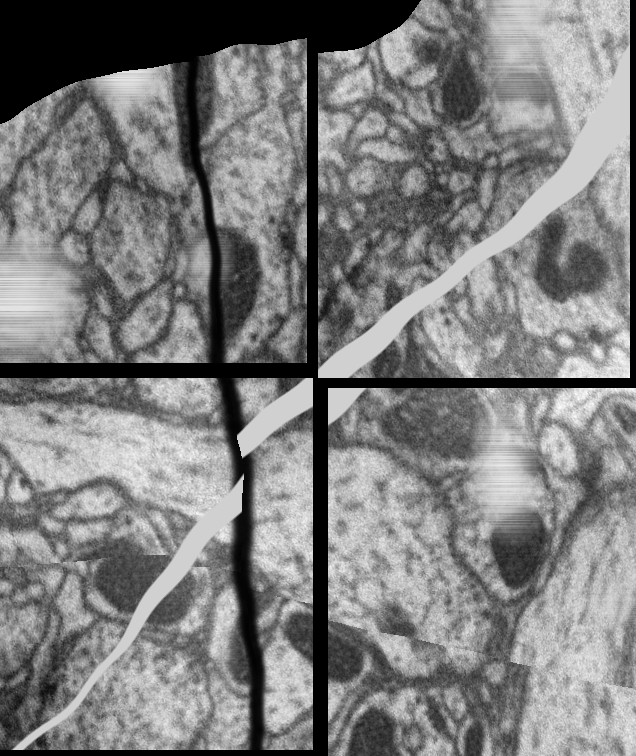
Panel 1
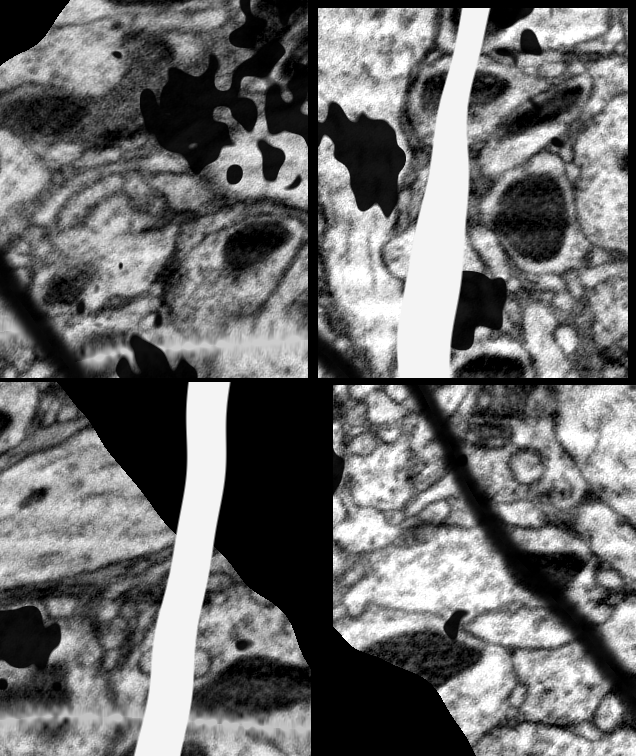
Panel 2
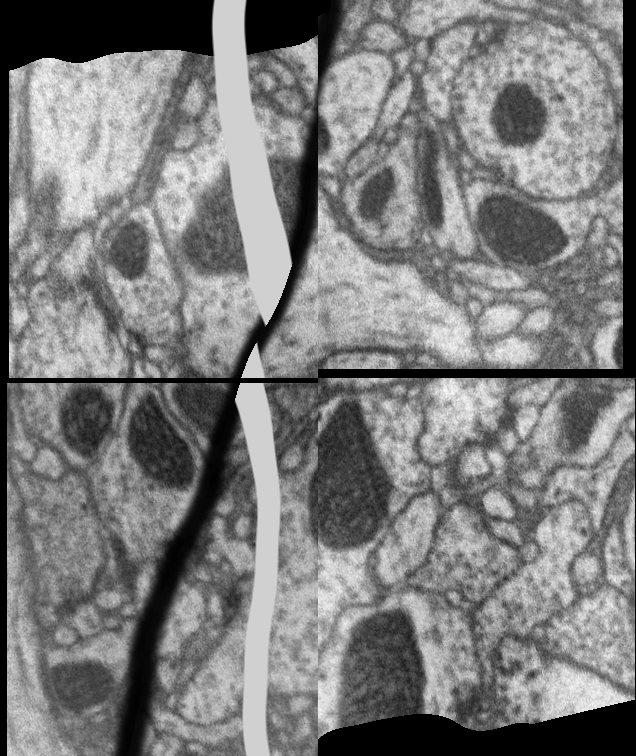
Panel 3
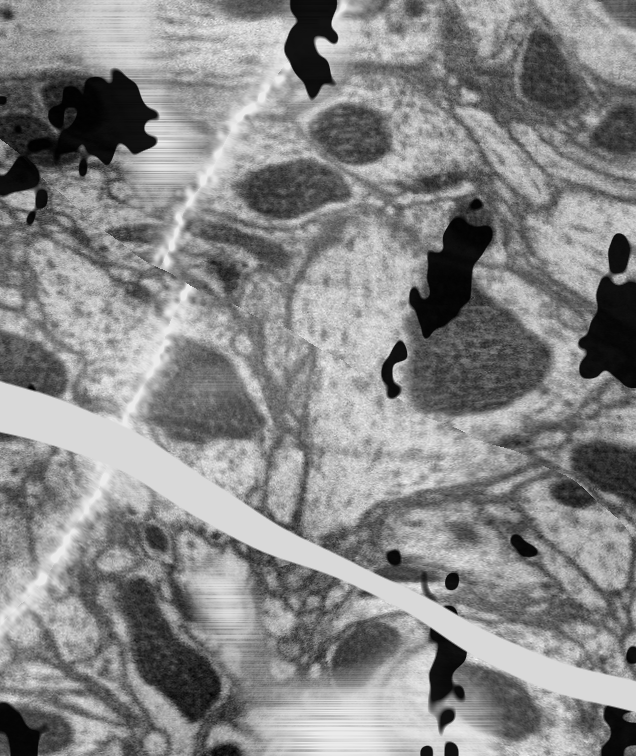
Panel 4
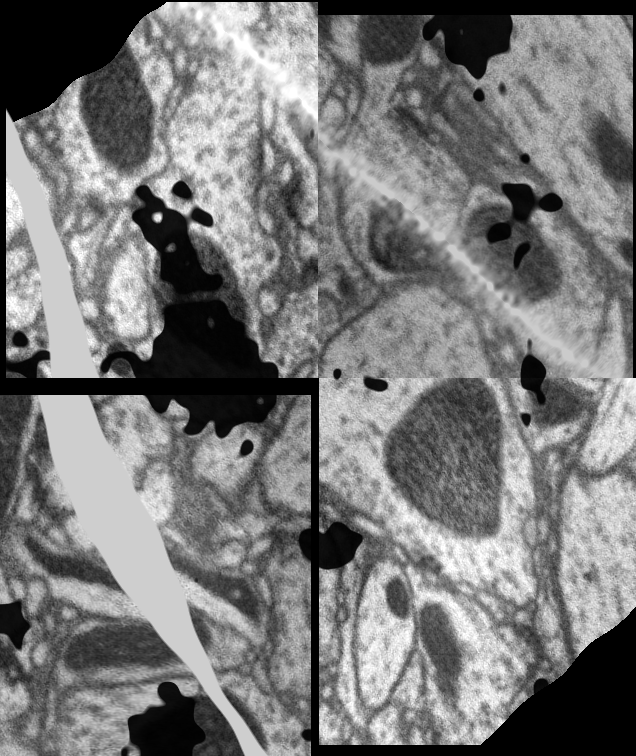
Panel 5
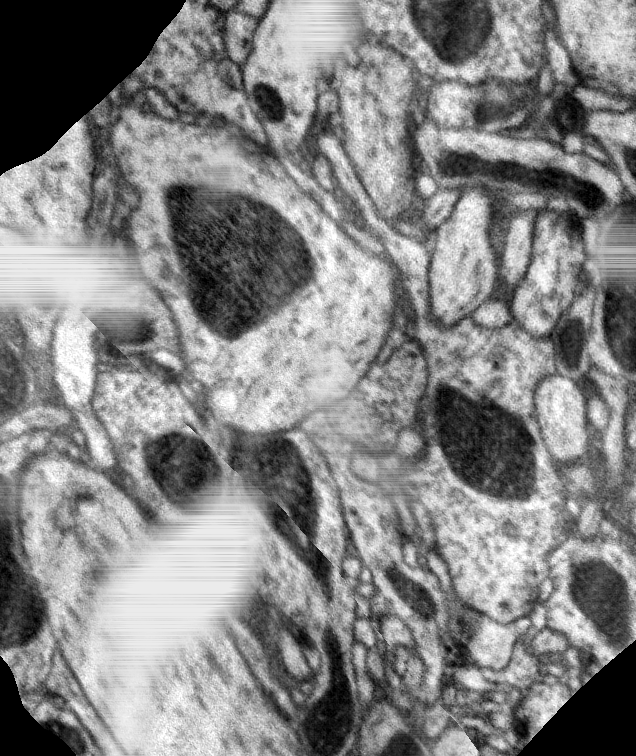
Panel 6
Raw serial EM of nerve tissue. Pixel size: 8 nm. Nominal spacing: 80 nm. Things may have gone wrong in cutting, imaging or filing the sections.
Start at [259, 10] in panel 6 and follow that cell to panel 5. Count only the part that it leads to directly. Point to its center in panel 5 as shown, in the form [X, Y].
[383, 737]

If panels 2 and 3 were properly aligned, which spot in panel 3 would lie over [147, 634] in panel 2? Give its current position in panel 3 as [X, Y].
[298, 84]

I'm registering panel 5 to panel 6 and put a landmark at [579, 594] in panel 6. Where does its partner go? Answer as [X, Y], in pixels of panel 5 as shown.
[138, 108]

